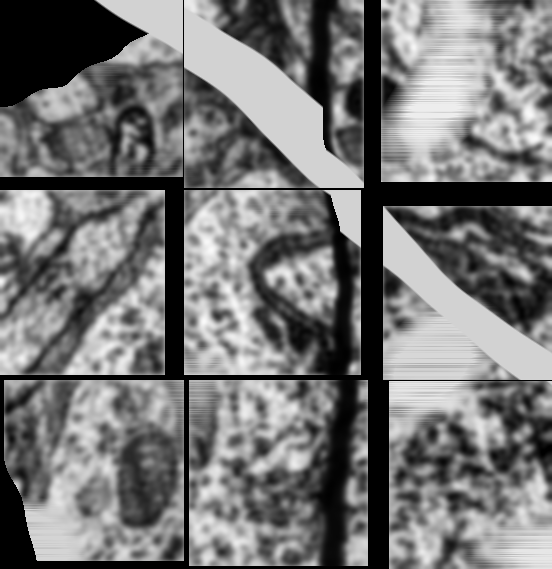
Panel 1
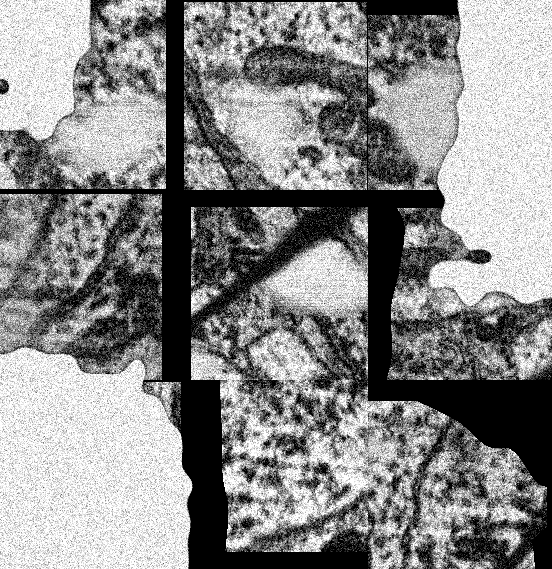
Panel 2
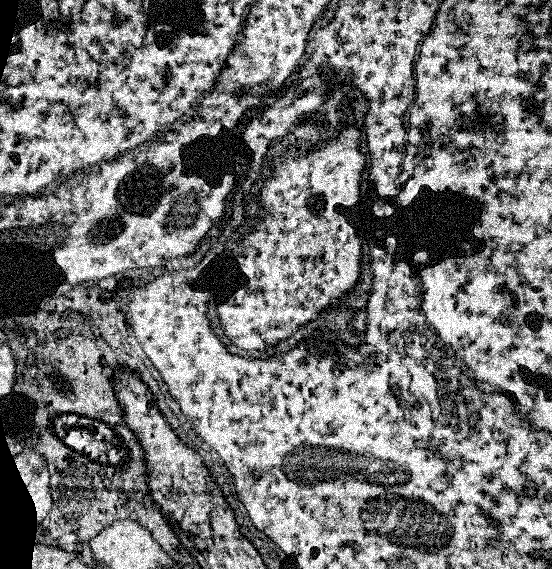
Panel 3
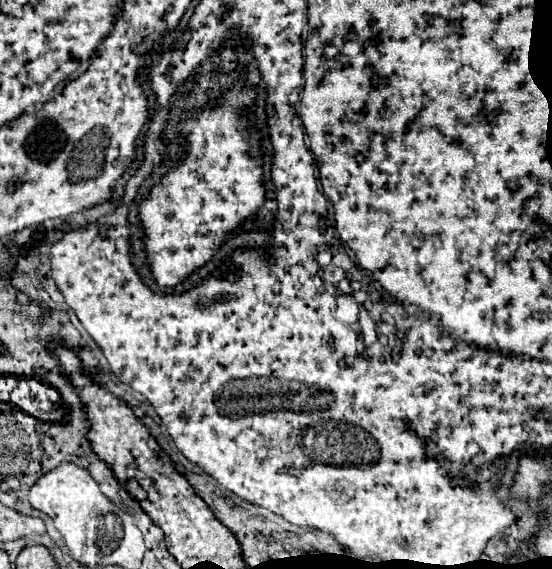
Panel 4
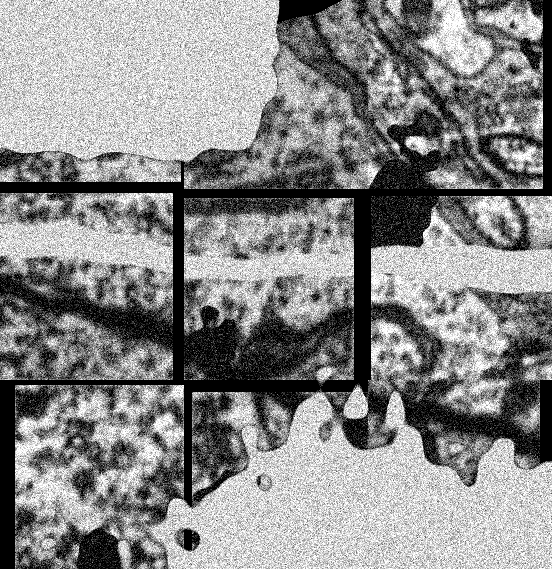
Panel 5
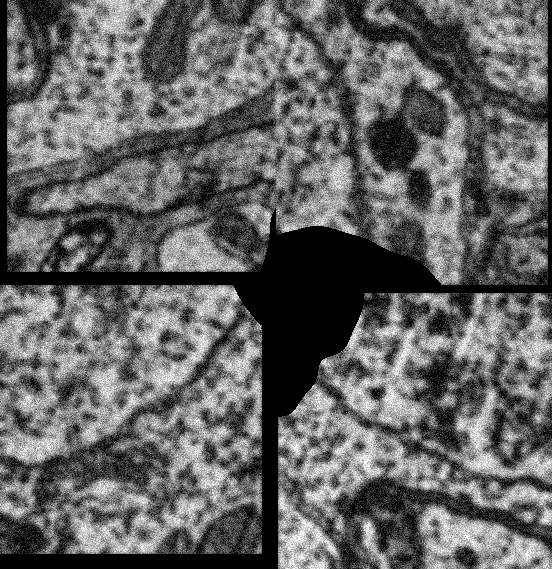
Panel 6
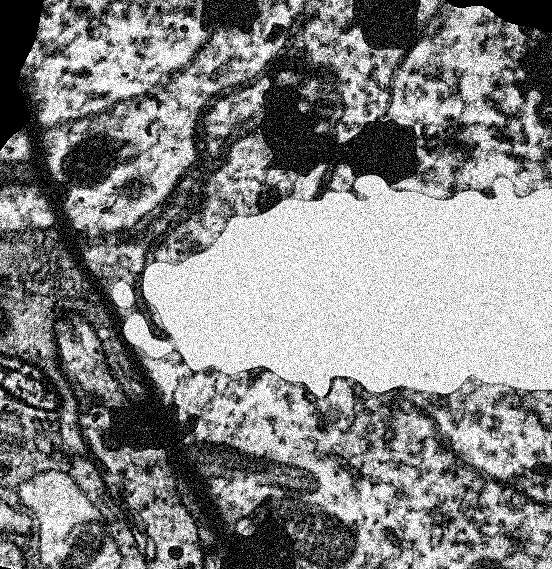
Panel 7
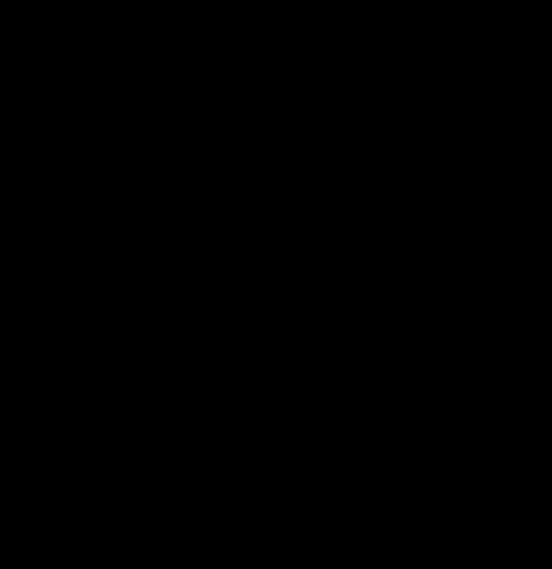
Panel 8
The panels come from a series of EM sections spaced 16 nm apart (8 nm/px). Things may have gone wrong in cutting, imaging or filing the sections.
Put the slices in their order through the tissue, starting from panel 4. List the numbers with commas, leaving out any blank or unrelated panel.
4, 1, 6, 3, 2, 7, 5

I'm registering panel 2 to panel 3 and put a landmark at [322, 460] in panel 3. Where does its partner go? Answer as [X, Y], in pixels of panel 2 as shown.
[285, 63]

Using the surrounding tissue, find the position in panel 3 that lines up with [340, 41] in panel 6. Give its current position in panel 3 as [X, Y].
[222, 109]

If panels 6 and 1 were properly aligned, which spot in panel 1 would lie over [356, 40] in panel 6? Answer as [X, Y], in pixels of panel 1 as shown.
[467, 174]

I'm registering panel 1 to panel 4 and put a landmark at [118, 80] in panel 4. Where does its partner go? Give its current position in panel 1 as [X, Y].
[454, 168]

